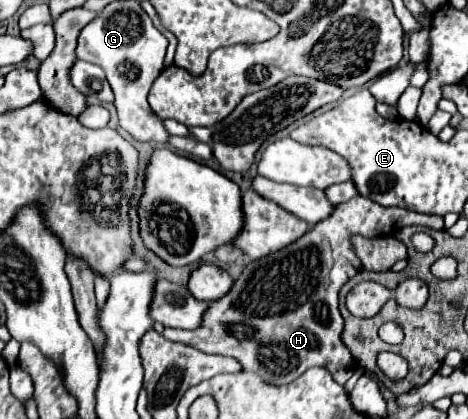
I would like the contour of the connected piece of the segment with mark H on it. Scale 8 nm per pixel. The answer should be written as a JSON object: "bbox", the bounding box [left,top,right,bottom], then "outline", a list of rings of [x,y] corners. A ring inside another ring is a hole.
{"bbox":[163,196,443,386],"outline":[[[363,196],[337,204],[327,220],[315,224],[289,248],[247,264],[229,296],[223,296],[209,306],[201,328],[165,328],[163,336],[191,344],[205,354],[231,356],[243,370],[257,372],[269,384],[289,384],[307,368],[323,366],[331,372],[333,380],[343,386],[355,372],[355,360],[345,344],[341,344],[343,318],[337,308],[337,294],[349,278],[361,272],[361,262],[353,250],[351,236],[388,236],[409,224],[443,230],[443,216],[425,216],[405,208],[385,208]]]}

